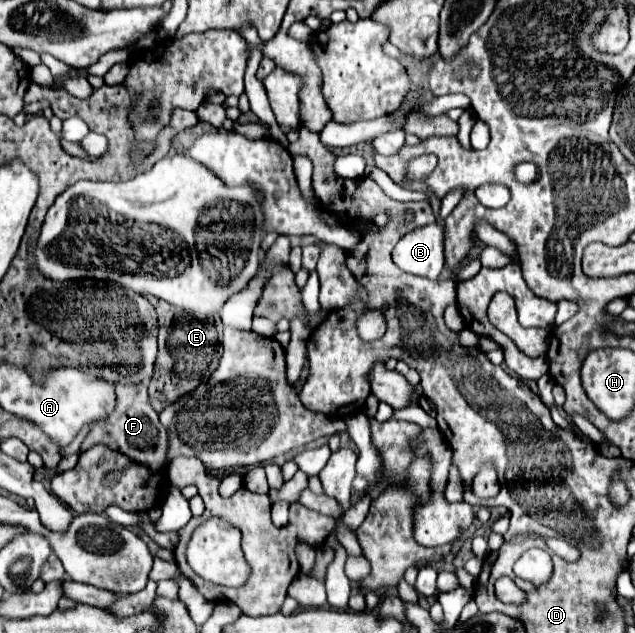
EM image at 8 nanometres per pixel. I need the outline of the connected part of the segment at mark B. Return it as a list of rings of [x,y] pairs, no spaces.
[[[430,223],[406,233],[394,247],[392,259],[406,273],[438,279],[444,267],[444,229]]]

